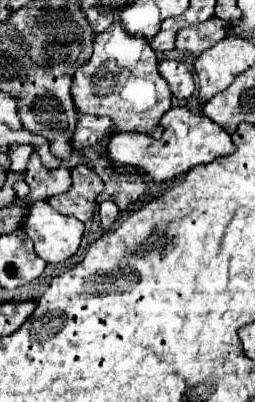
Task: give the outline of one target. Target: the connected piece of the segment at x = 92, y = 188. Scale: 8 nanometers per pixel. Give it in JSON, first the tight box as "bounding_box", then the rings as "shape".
{"bounding_box":[49,161,103,223],"shape":[[[83,161],[71,171],[71,177],[73,177],[71,189],[63,195],[53,195],[49,199],[49,205],[61,215],[73,215],[85,223],[95,213],[97,203],[95,199],[103,191],[103,181]]]}

